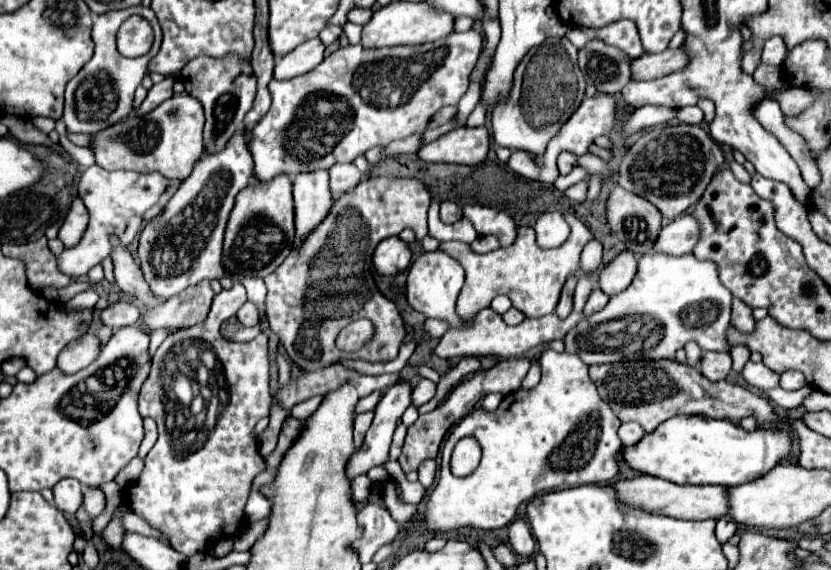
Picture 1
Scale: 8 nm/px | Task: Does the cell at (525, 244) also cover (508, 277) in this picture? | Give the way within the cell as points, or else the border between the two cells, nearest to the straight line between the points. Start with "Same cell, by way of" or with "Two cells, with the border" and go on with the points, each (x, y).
Same cell, by way of (514, 261)

